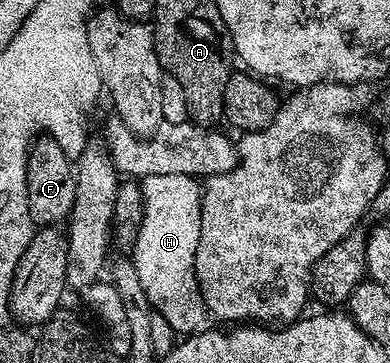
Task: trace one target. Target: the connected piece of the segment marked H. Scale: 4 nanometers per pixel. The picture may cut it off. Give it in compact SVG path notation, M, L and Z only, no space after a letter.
M157 173L141 178L142 222L134 240L132 260L140 285L144 289L153 312L159 313L172 325L178 335L203 333L208 328L208 310L196 288L194 264L200 243L200 219L202 218L203 186L188 175L168 175Z

